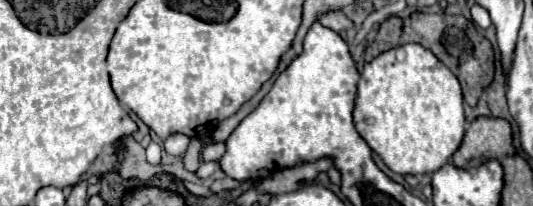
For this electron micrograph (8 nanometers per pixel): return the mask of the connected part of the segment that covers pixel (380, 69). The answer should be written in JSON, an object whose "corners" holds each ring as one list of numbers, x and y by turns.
{"corners":[[406,43,364,65,358,79,354,125,380,159,400,175,438,171,464,137,464,99,454,73,426,47]]}

